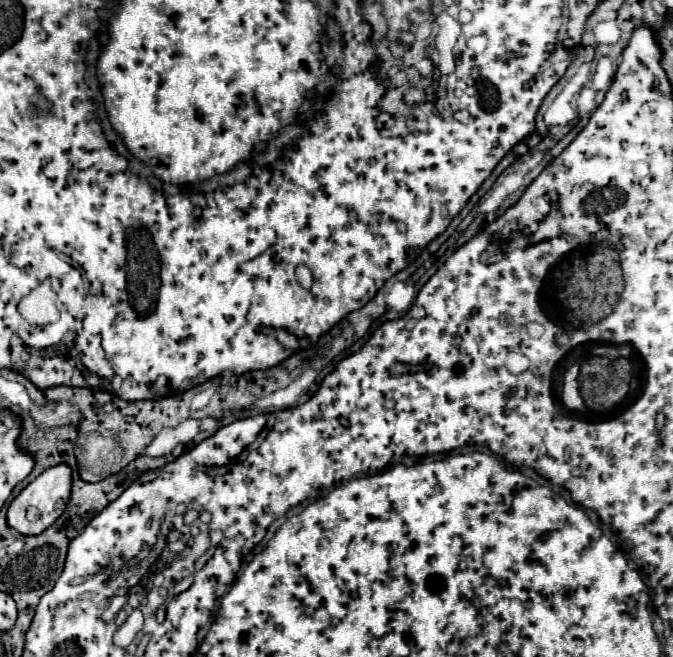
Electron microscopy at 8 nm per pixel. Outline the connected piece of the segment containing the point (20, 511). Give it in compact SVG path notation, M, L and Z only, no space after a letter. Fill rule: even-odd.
M59 464L59 466L45 470L27 488L23 488L19 496L13 498L13 502L7 508L7 526L23 536L41 534L45 528L49 528L63 514L69 494L71 494L71 468L65 464ZM31 508L33 508L33 518L29 516Z

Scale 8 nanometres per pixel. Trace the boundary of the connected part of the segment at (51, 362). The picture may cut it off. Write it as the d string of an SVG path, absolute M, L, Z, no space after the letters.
M55 356L43 362L43 366L35 372L25 372L25 376L39 388L47 390L53 386L71 386L71 388L87 388L85 372L75 366L71 358Z

